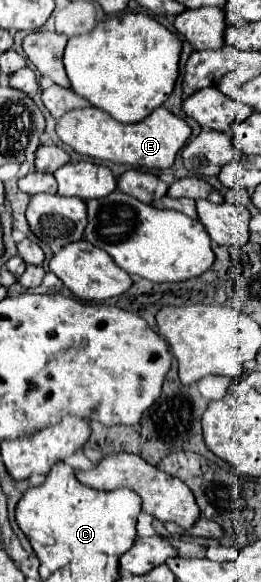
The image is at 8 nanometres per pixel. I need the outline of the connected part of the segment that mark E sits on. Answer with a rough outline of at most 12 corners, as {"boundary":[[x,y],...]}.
{"boundary":[[163,106],[121,124],[67,112],[57,136],[97,160],[163,170],[191,136]]}

